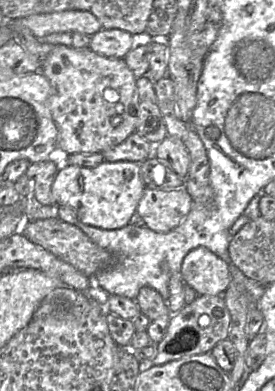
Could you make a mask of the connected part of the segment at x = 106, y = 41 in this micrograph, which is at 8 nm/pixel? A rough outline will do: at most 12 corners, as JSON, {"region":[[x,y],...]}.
{"region":[[102,28],[89,49],[123,59],[134,45],[129,32]]}

